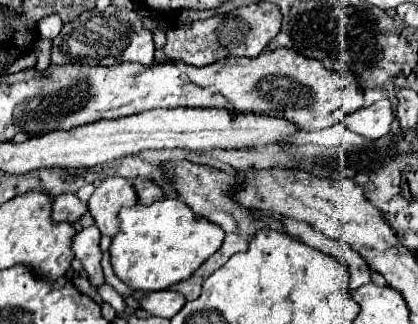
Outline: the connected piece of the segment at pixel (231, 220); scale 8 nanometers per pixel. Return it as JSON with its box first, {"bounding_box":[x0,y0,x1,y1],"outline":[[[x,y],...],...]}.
{"bounding_box":[164,161,284,301],"outline":[[[166,161],[164,173],[166,173],[166,177],[170,177],[168,181],[170,181],[170,185],[174,187],[174,191],[178,193],[178,197],[180,197],[194,213],[198,213],[198,215],[210,219],[212,223],[220,225],[220,227],[224,229],[224,233],[226,233],[224,245],[222,245],[222,249],[220,249],[218,253],[214,253],[214,257],[210,257],[206,263],[202,263],[202,265],[196,269],[194,275],[190,275],[188,279],[172,285],[172,287],[178,289],[180,293],[184,293],[188,301],[192,301],[192,299],[196,299],[196,297],[200,295],[200,291],[202,291],[202,281],[204,281],[210,273],[214,273],[216,269],[220,269],[220,265],[224,265],[234,253],[240,253],[240,251],[246,251],[246,249],[248,249],[248,239],[254,237],[254,233],[256,233],[258,229],[268,227],[268,229],[284,231],[284,229],[282,229],[282,223],[278,223],[278,221],[254,221],[254,219],[250,217],[250,213],[248,213],[242,205],[238,205],[238,203],[232,199],[232,195],[230,195],[230,187],[234,187],[236,181],[232,179],[232,175],[228,175],[228,173],[220,171],[220,169],[214,169],[214,167],[208,167],[208,165],[196,165],[196,163],[190,163],[190,161],[180,161],[180,163],[172,163],[172,161],[168,163],[168,161]]]}

